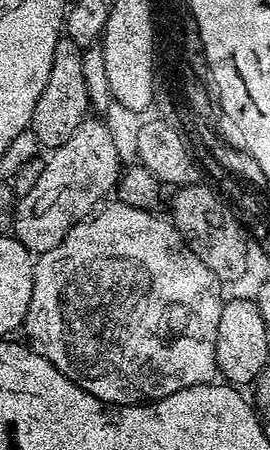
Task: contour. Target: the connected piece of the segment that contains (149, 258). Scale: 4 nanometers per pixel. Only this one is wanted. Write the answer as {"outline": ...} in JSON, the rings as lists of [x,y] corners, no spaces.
{"outline":[[[123,204],[115,205],[103,205],[93,216],[87,216],[75,224],[66,233],[64,240],[60,240],[60,244],[56,244],[56,248],[37,255],[34,263],[34,279],[32,280],[32,300],[28,304],[24,323],[27,338],[25,341],[30,349],[35,350],[40,356],[44,356],[44,360],[48,360],[53,366],[60,368],[60,372],[64,372],[64,376],[68,376],[68,380],[72,380],[80,388],[84,388],[84,392],[105,402],[111,402],[113,406],[136,406],[148,402],[158,402],[164,396],[172,396],[172,392],[213,383],[219,377],[216,364],[216,328],[220,324],[220,312],[224,301],[223,287],[216,275],[208,268],[208,264],[204,264],[204,260],[200,260],[200,256],[196,256],[190,251],[189,246],[174,227],[173,221],[167,220],[165,217],[163,217],[164,219],[157,218],[159,215],[149,210],[141,210]]]}

